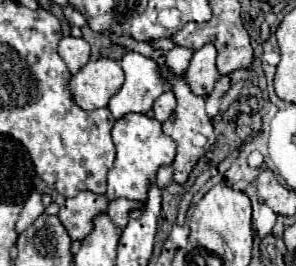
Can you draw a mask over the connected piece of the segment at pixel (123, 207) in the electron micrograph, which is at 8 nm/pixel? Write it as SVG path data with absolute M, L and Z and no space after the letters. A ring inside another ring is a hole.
M113 200L109 202L109 210L107 214L111 216L111 220L115 220L117 228L125 228L127 220L129 220L129 212L135 208L143 208L141 202L131 202L131 200Z

